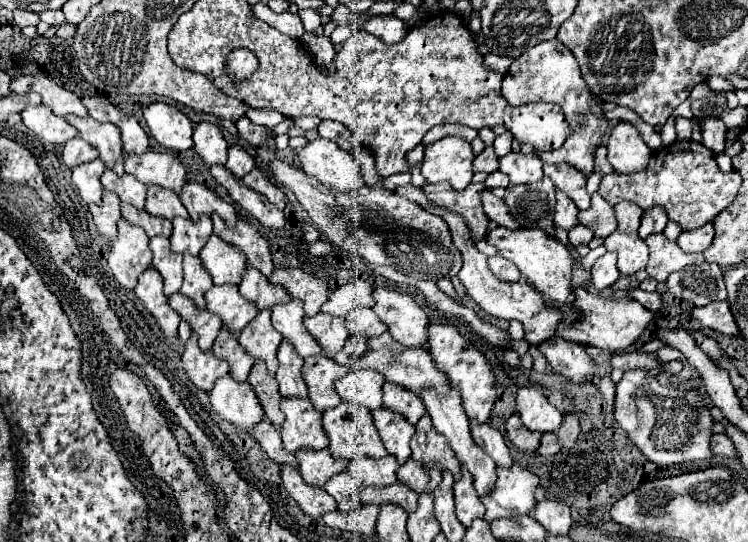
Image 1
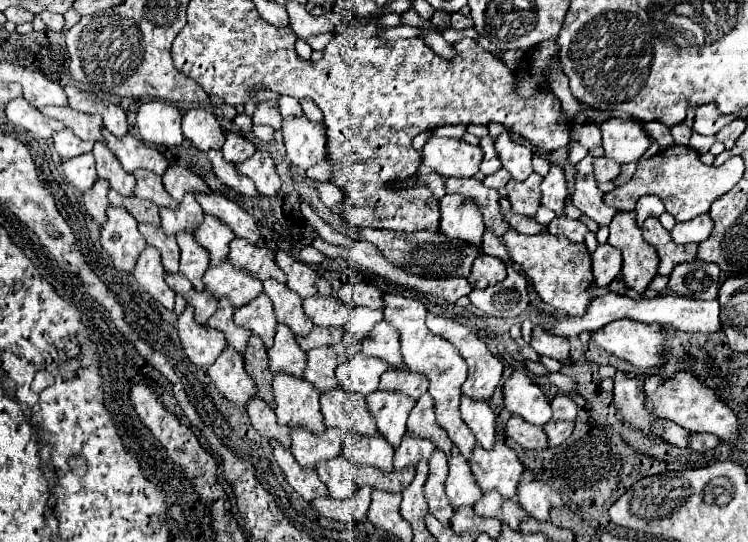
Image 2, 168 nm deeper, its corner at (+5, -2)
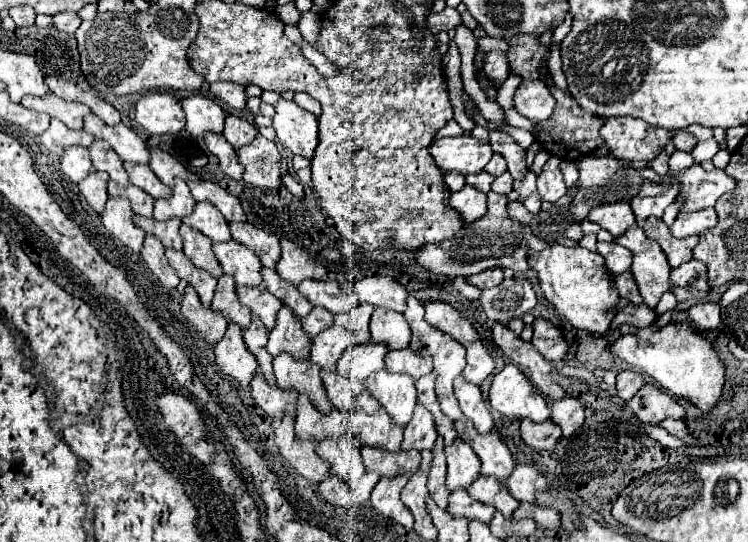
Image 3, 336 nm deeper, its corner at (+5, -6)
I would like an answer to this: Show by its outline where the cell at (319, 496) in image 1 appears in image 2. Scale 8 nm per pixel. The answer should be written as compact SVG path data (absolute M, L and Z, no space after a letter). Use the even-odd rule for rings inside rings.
M277 444L273 450L273 456L275 456L277 464L281 466L287 484L307 502L313 502L315 498L321 498L321 496L329 496L327 486L317 478L317 472L301 468L289 450L285 450L283 446Z

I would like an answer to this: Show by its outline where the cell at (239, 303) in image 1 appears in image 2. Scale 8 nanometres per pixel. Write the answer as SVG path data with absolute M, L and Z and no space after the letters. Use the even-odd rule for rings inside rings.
M227 262L215 268L207 268L205 272L205 290L213 298L229 298L233 308L241 308L263 292L263 284L257 282L251 274L237 270Z

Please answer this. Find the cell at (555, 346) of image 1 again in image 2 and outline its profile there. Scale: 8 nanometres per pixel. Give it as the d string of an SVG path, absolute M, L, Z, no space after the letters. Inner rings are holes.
M541 326L533 328L533 340L531 340L533 350L539 356L551 356L555 360L559 360L561 364L569 364L569 340L553 336L549 332L545 332Z

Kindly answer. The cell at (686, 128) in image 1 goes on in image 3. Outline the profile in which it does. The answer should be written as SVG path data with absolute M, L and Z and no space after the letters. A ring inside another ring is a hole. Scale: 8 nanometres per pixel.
M677 130L675 132L675 138L673 138L673 144L677 150L681 152L691 152L695 146L697 146L697 138L693 134L689 134L687 130Z

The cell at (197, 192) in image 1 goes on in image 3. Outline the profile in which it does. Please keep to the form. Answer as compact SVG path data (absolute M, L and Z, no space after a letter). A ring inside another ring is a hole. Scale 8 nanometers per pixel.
M149 148L151 152L151 160L149 160L149 166L151 170L157 174L157 178L167 184L167 186L173 186L173 178L179 176L183 180L199 180L195 174L191 174L179 160L175 160L171 154L163 152L161 148Z

